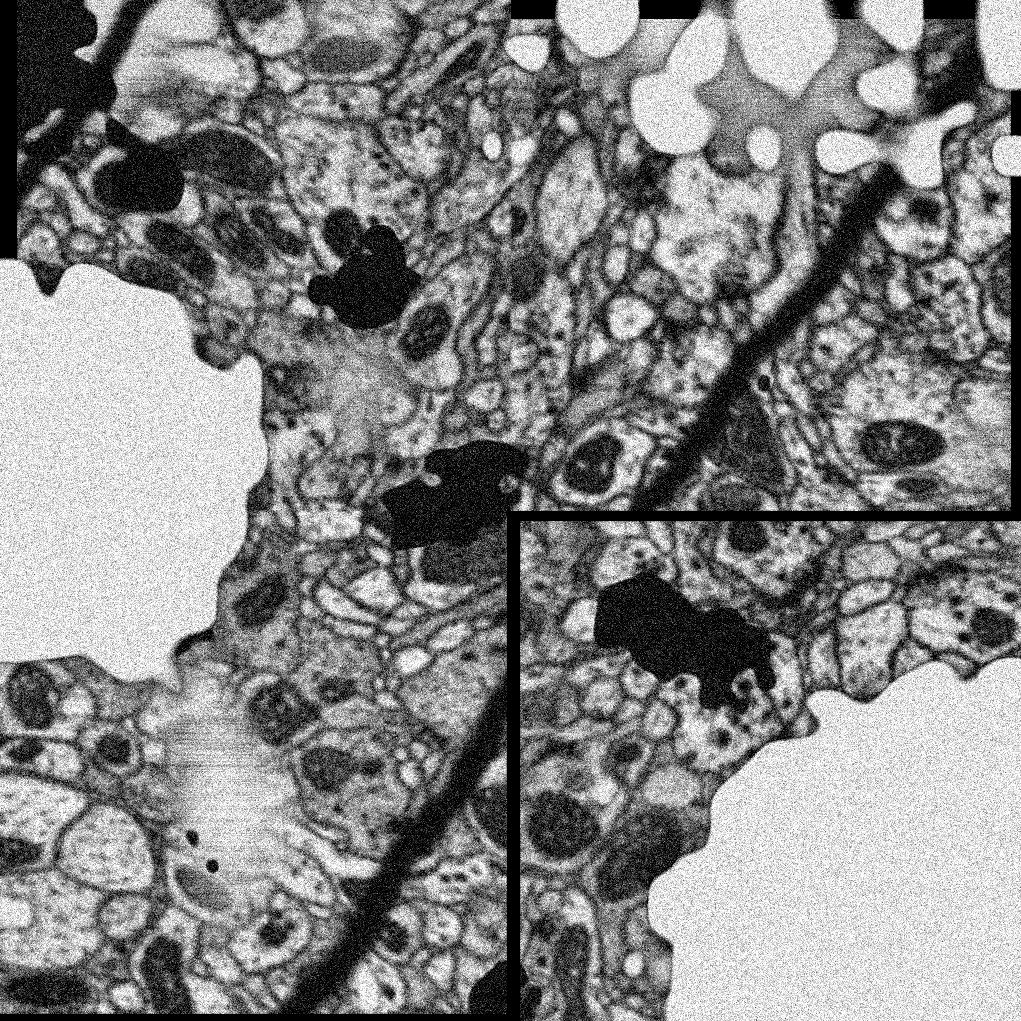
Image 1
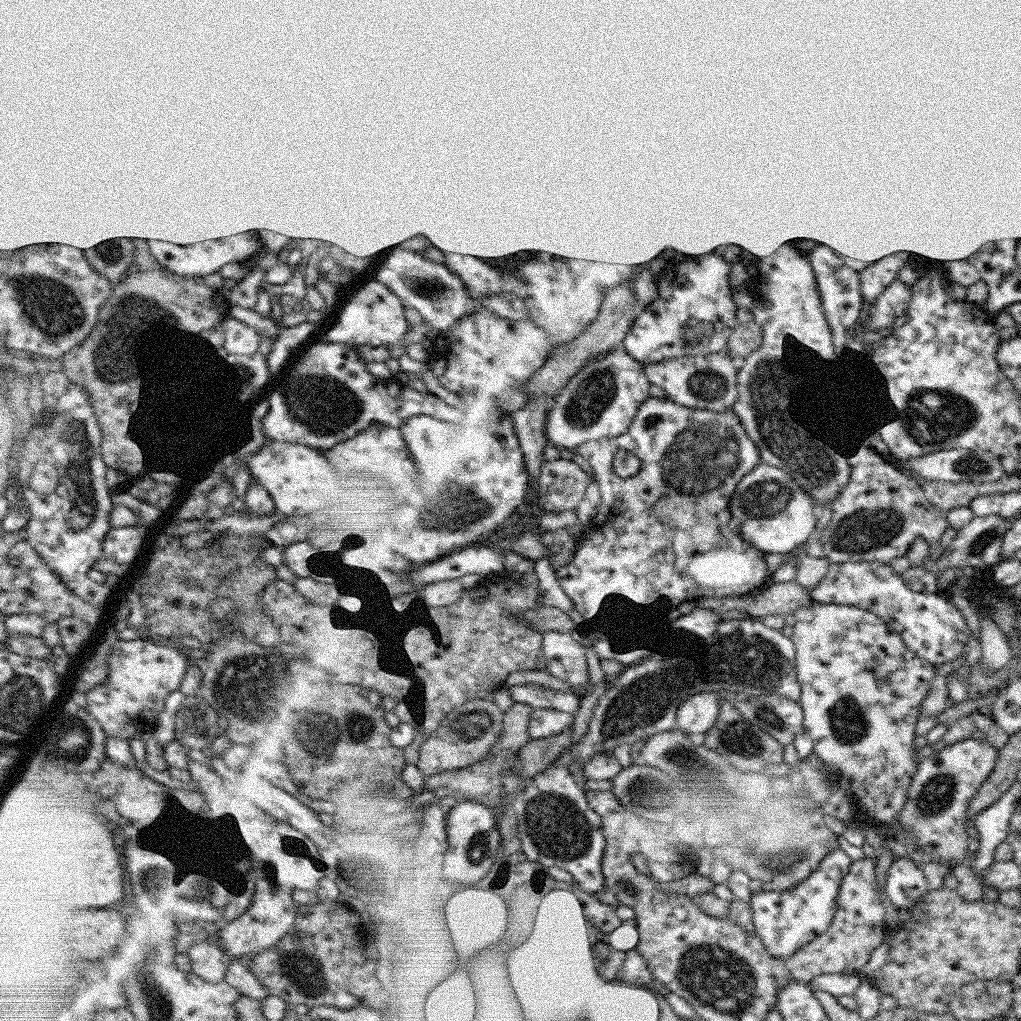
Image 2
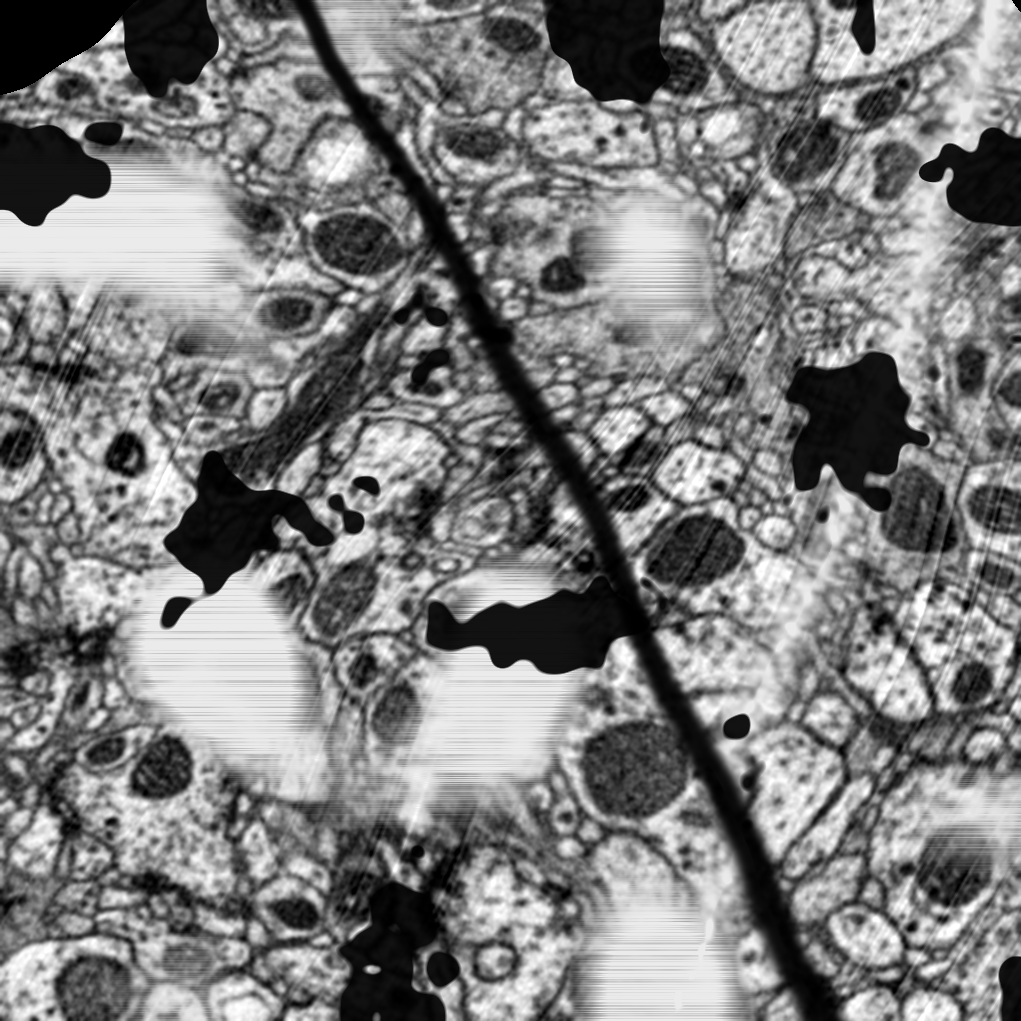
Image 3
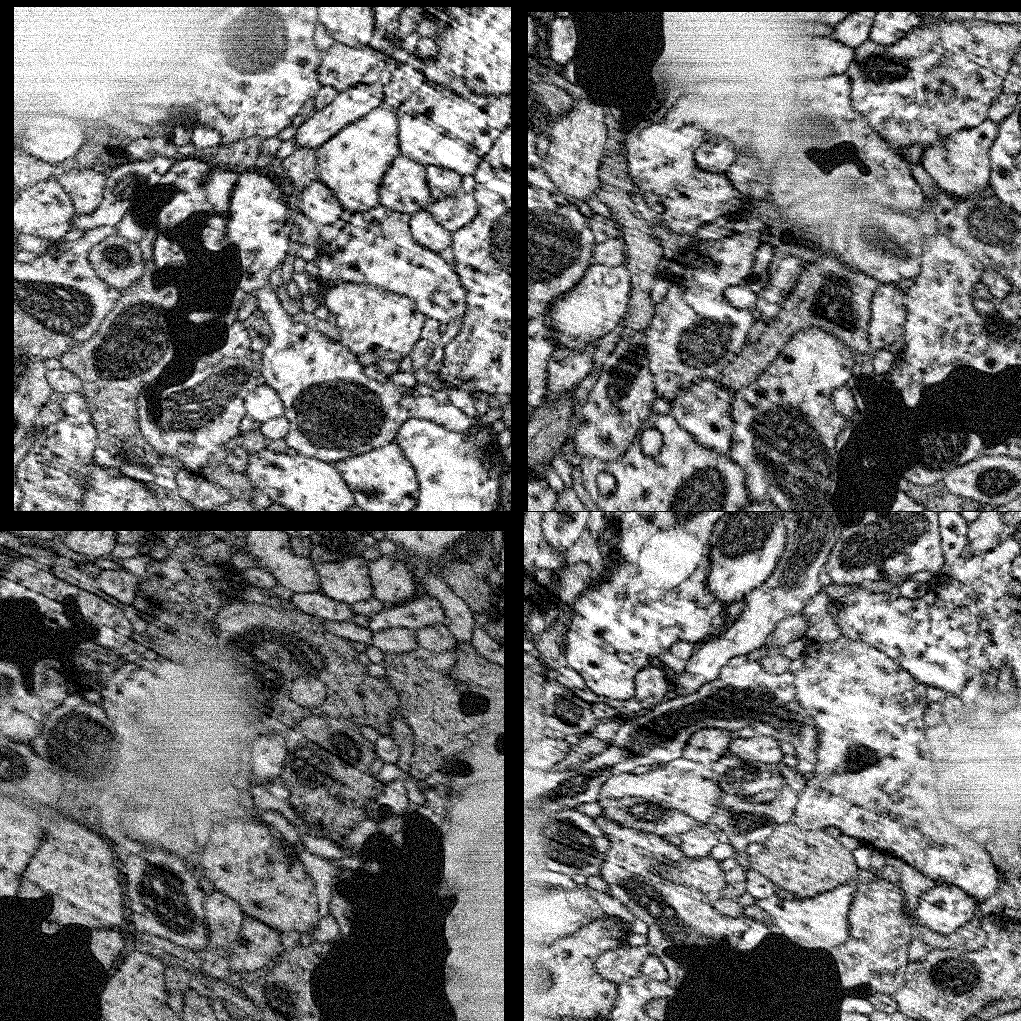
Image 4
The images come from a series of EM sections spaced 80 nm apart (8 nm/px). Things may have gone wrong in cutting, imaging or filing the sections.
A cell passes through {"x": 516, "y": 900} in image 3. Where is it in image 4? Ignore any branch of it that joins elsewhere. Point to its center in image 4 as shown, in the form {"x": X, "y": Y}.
{"x": 660, "y": 154}

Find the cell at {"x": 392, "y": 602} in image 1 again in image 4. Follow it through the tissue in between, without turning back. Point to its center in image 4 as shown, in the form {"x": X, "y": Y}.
{"x": 349, "y": 581}

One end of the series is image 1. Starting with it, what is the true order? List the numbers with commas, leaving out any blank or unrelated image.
1, 2, 3, 4

